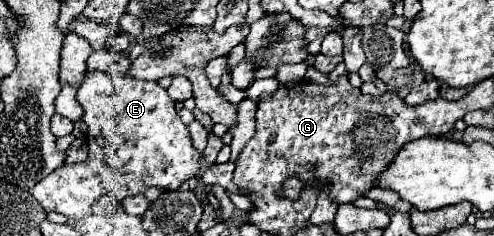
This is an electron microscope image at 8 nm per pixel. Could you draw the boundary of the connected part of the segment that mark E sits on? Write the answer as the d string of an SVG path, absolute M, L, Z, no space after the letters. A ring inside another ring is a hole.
M86 72L82 86L76 92L76 100L80 102L84 114L82 120L88 124L88 158L78 164L64 164L62 168L48 174L42 182L38 182L30 192L42 204L46 212L60 212L72 220L80 220L90 214L92 204L104 196L112 194L118 200L128 196L142 194L146 188L156 186L162 190L178 190L182 182L198 176L202 154L192 146L190 132L182 124L174 102L168 100L168 92L158 86L158 82L142 82L130 76L108 76L104 72Z

